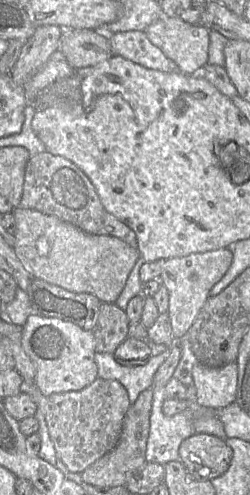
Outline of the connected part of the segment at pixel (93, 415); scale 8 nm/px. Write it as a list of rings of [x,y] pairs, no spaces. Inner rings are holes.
[[[99,377],[80,391],[55,393],[47,396],[41,393],[36,384],[26,384],[24,381],[21,385],[21,392],[27,393],[37,408],[42,410],[57,459],[61,460],[70,472],[79,474],[115,448],[122,433],[125,415],[131,405],[128,391],[119,381]]]

